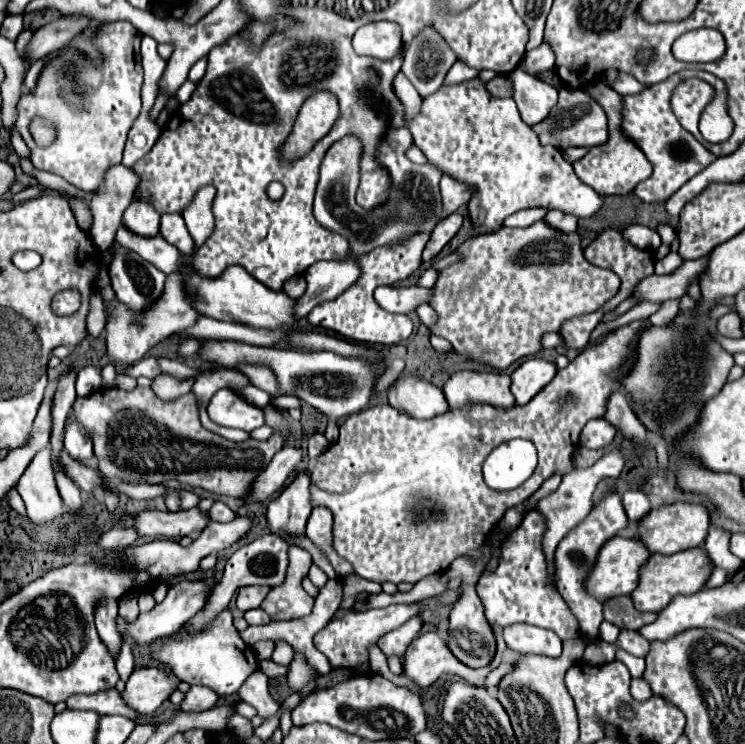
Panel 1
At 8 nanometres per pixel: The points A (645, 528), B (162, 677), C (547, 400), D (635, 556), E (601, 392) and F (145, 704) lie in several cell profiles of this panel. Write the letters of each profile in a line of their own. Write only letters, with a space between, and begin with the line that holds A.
A
B F
C E
D

